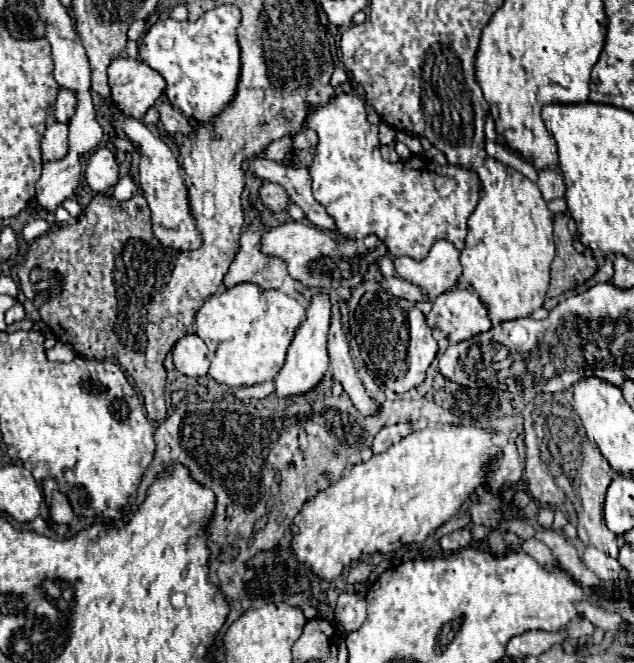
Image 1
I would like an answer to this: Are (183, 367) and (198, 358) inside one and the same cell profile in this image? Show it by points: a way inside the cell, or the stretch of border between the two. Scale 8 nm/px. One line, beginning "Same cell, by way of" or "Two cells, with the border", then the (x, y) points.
Same cell, by way of (190, 365)

